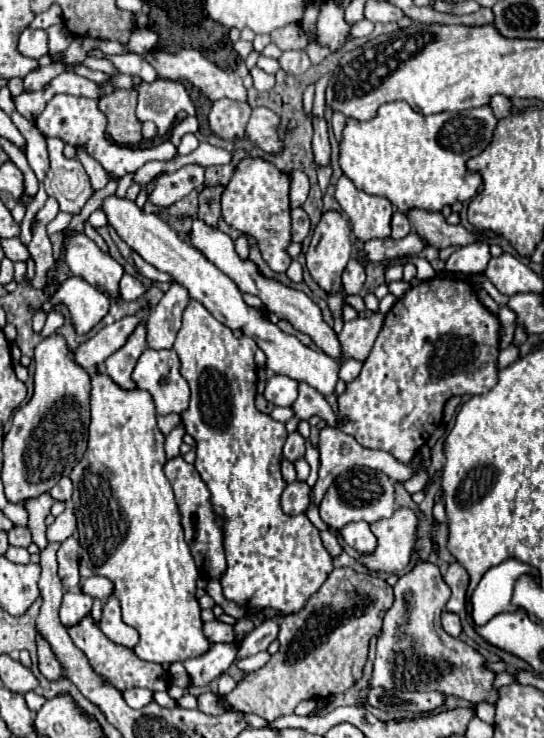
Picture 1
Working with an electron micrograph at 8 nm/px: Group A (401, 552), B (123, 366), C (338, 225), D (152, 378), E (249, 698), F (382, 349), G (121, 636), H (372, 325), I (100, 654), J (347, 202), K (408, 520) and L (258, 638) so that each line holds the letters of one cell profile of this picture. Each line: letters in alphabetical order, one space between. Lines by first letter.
A K
B
C
D
E
F
G
H
I
J
L

